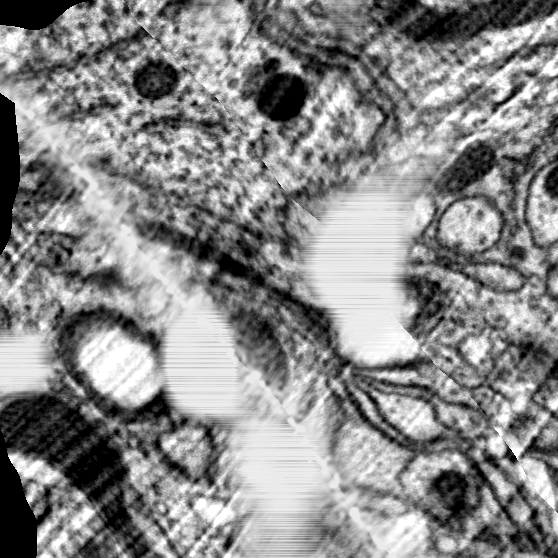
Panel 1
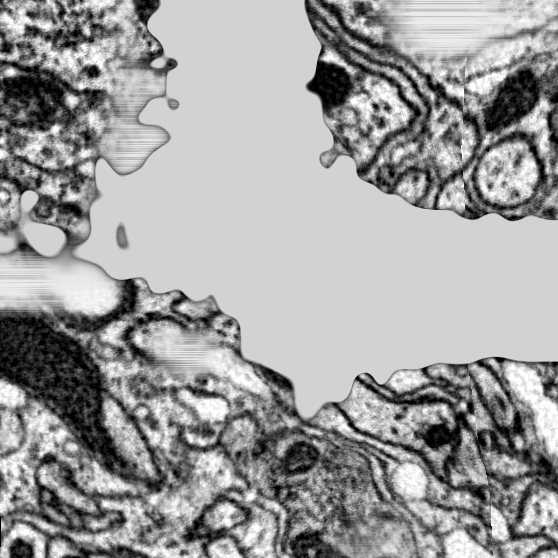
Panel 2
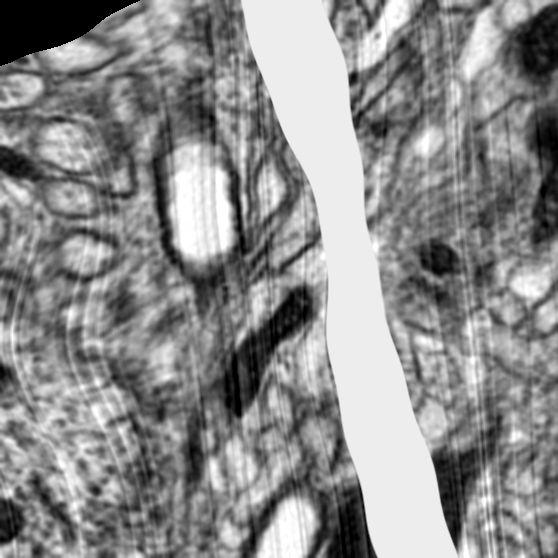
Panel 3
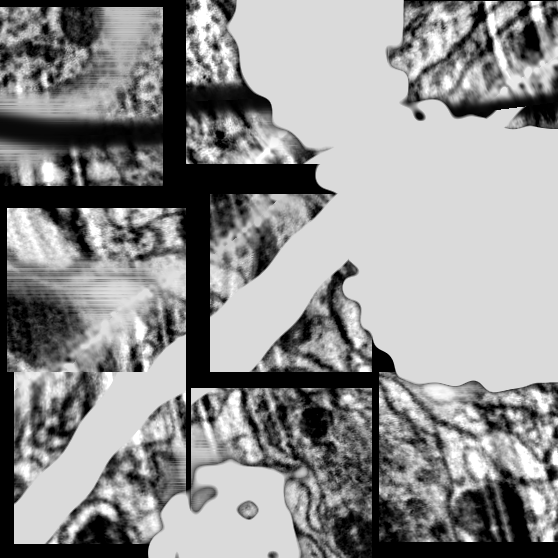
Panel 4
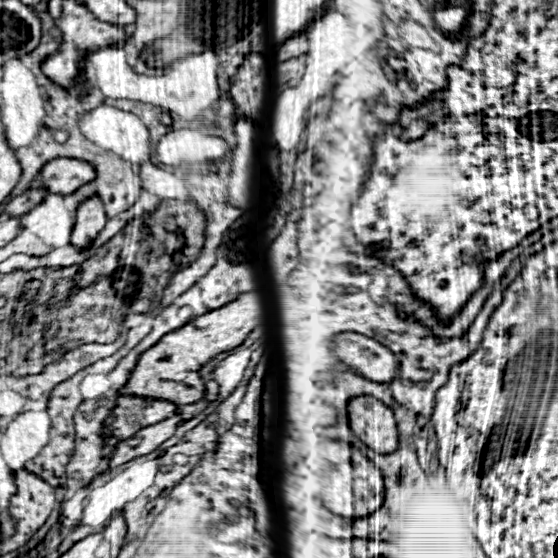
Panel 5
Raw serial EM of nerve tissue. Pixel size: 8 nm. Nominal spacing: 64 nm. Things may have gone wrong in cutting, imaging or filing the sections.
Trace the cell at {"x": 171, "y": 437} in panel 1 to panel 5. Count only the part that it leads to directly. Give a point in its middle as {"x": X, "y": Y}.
{"x": 252, "y": 88}

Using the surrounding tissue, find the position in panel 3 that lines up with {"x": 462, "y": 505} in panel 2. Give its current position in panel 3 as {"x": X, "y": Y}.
{"x": 441, "y": 81}

